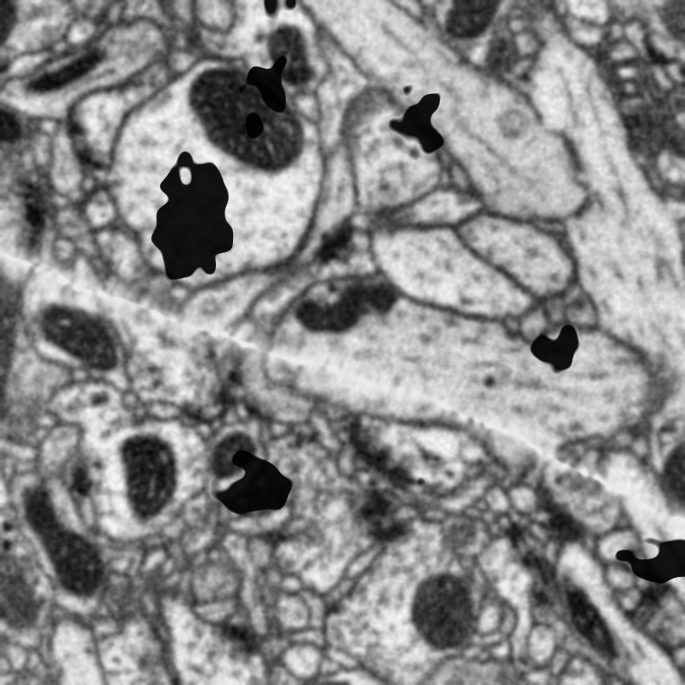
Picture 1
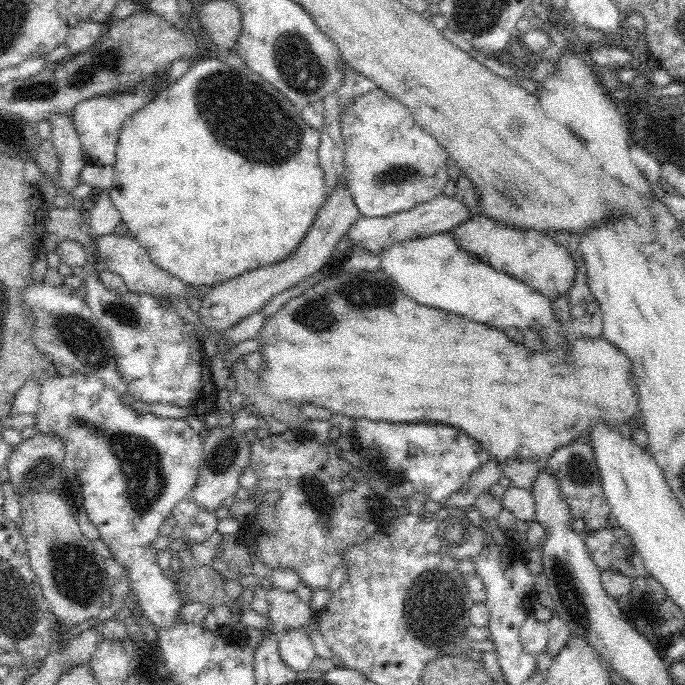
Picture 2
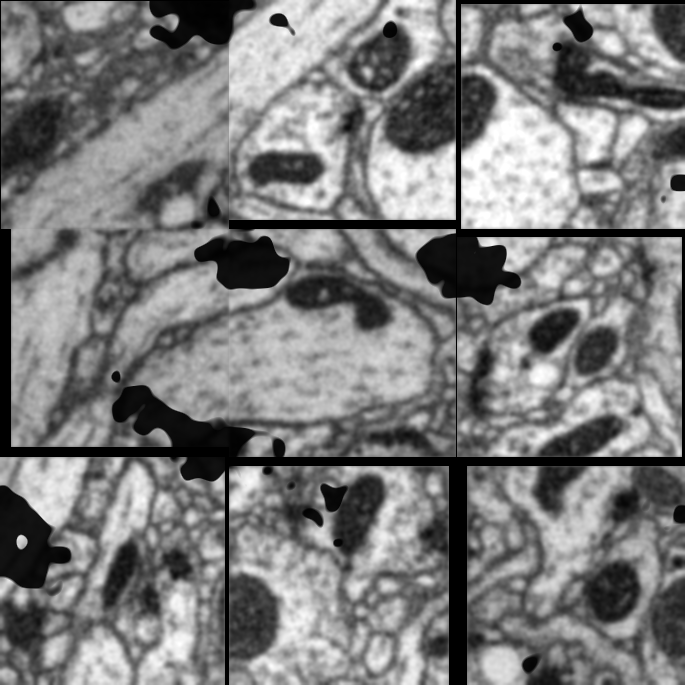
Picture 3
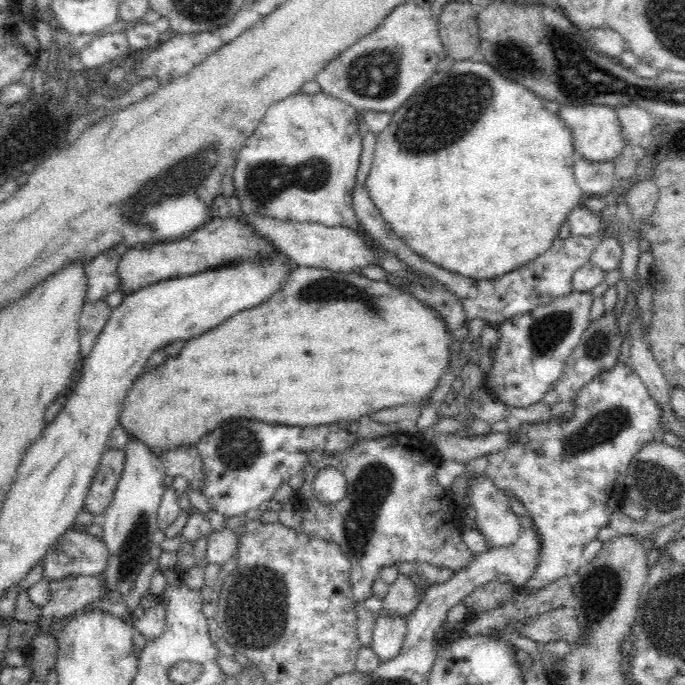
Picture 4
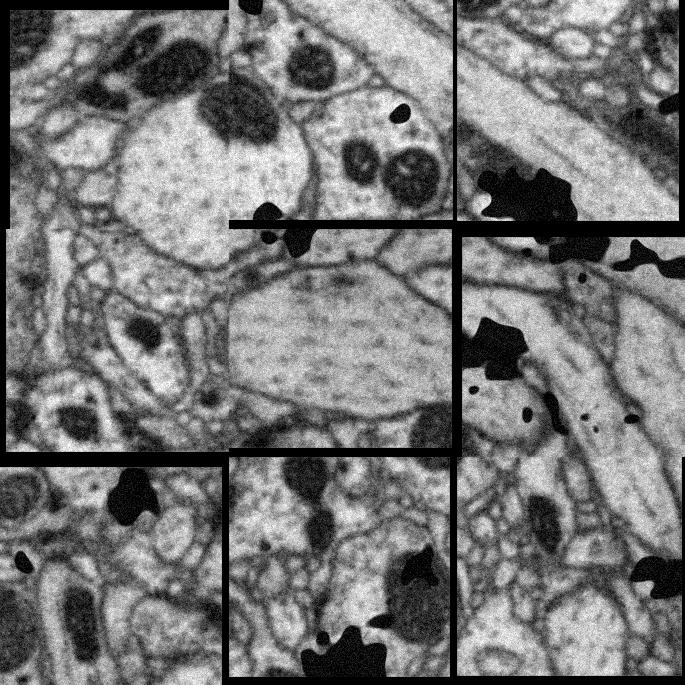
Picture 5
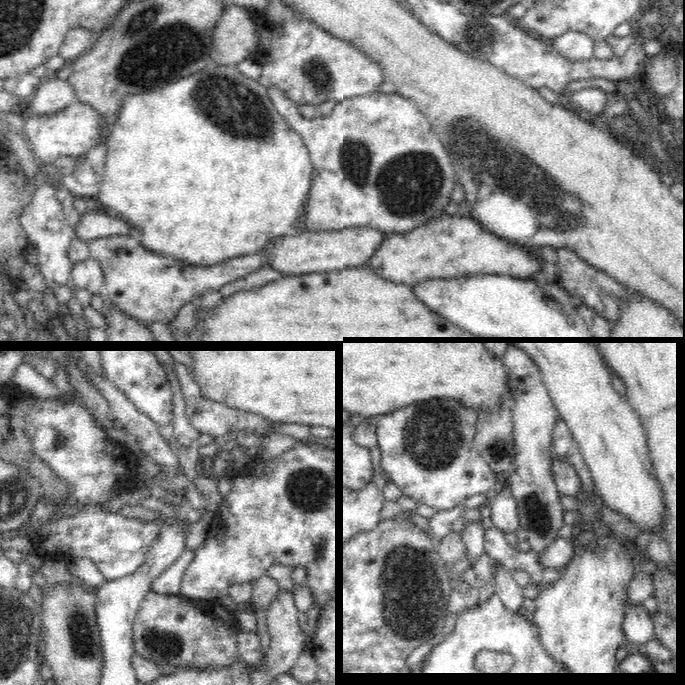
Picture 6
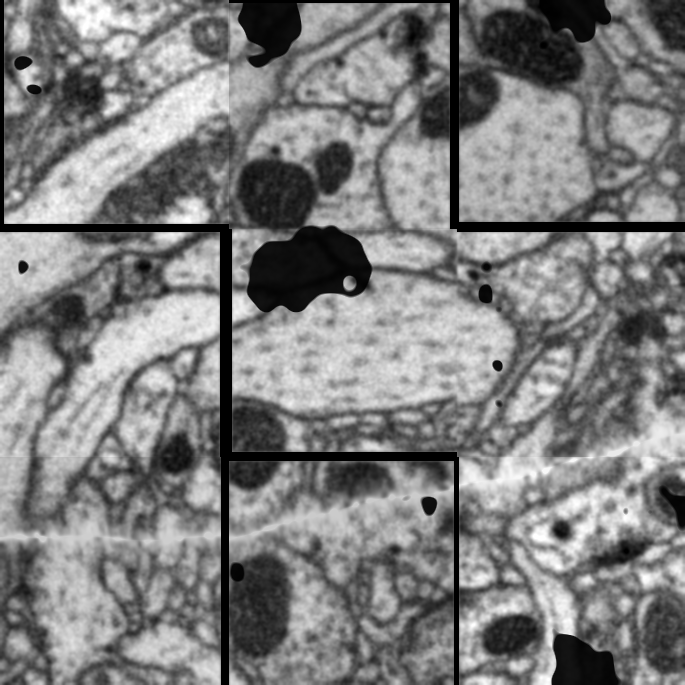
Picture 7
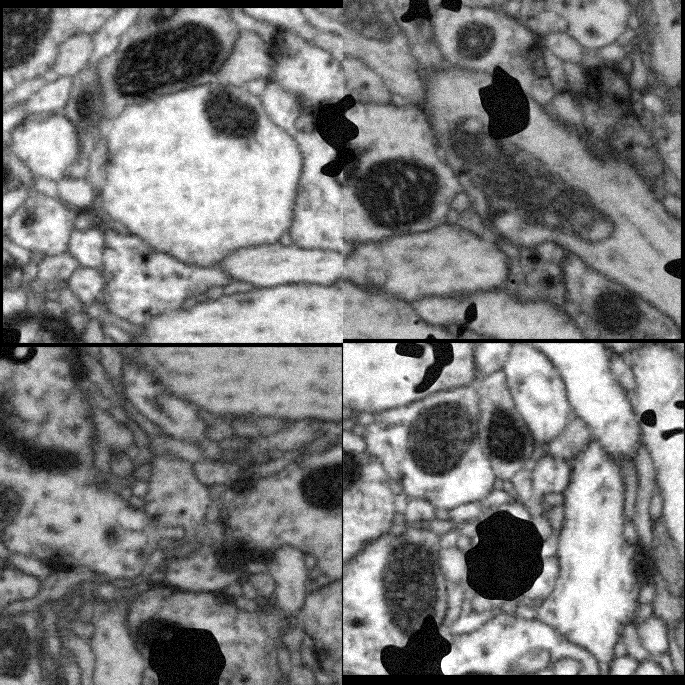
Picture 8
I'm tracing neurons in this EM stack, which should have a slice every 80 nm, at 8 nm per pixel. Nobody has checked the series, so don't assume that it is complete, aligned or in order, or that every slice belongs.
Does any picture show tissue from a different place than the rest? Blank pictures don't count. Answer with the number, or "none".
none

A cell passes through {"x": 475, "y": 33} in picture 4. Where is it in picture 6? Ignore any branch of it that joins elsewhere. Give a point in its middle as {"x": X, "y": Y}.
{"x": 235, "y": 38}

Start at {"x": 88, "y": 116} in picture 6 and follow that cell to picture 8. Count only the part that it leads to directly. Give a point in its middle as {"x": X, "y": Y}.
{"x": 47, "y": 147}

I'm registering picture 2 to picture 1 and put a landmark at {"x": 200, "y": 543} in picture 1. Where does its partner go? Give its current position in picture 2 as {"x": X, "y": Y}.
{"x": 194, "y": 541}

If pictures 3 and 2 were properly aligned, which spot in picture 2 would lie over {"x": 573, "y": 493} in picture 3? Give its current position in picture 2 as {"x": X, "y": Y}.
{"x": 121, "y": 484}

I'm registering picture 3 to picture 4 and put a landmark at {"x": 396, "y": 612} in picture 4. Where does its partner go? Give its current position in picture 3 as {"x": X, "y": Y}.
{"x": 387, "y": 621}

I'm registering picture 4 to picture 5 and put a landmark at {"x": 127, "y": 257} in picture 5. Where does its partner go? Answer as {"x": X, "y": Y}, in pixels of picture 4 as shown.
{"x": 563, "y": 262}

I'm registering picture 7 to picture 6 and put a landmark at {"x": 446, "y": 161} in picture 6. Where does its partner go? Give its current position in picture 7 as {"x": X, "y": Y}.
{"x": 236, "y": 169}

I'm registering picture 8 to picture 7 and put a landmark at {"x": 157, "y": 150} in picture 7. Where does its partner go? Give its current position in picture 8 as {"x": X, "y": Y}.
{"x": 534, "y": 151}

